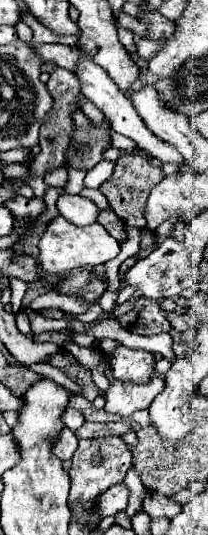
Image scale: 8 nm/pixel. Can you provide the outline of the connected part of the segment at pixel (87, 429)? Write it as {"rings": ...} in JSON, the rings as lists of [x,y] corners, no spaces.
{"rings":[[[84,423],[78,431],[78,439],[96,439],[96,437],[106,437],[106,435],[124,435],[130,431],[132,425],[128,423]]]}

